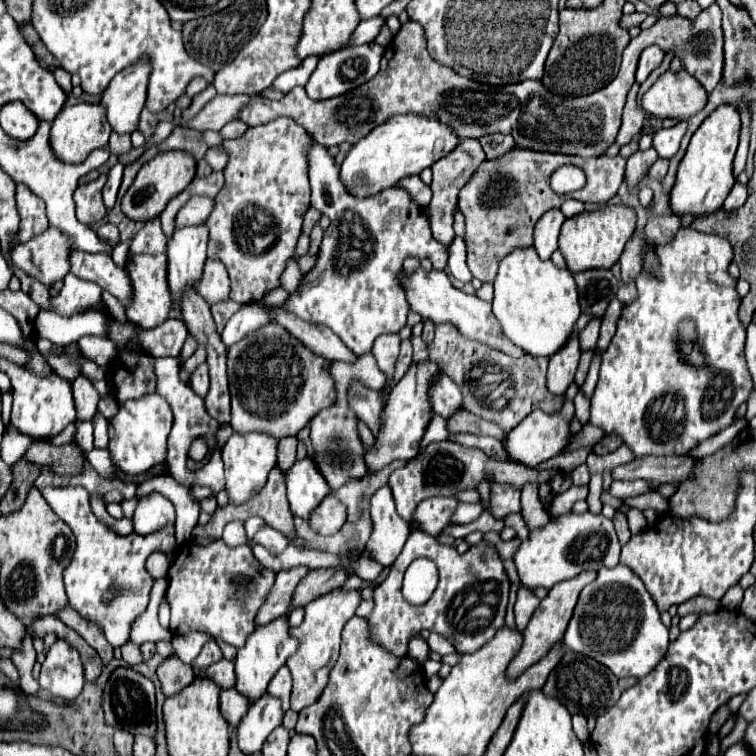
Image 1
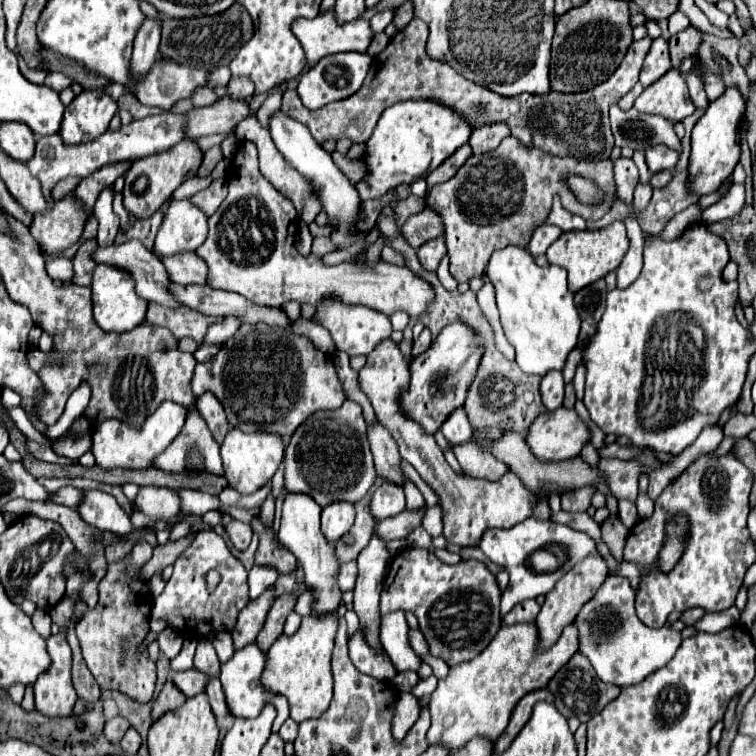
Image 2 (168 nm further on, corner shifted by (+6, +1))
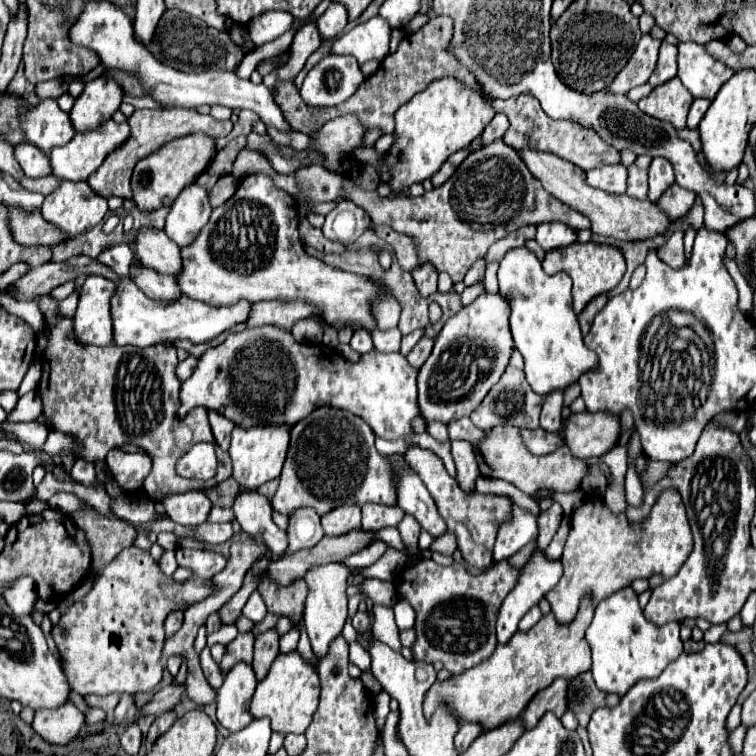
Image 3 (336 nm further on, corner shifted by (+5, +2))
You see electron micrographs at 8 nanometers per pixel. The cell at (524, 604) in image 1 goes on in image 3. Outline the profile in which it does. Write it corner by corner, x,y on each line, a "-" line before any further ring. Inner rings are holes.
535,605
533,609
529,609
529,613
525,613
525,617
519,621
519,631
529,631
539,619
541,619
541,609

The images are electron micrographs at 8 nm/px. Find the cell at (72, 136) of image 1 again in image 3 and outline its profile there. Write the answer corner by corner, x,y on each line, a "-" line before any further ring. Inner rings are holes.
97,77
85,83
83,93
75,99
71,121
75,131
87,131
109,119
121,105
123,89
111,77

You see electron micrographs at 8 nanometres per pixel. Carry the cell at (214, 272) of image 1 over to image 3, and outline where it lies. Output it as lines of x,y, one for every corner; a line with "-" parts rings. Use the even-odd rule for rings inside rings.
141,227
133,241
133,249
141,265
157,269
157,273
177,275
177,269
181,269
179,247
159,229

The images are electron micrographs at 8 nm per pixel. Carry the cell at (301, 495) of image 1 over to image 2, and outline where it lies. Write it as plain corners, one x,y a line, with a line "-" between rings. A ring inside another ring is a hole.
290,492
284,498
284,508
282,508
282,520
280,520
280,530
278,538
292,554
298,558
298,562
304,568
306,574
306,584
314,588
316,600
314,600
314,614
326,614
334,612
340,604
342,592
334,582
334,574
338,570
338,558
334,552
334,544
330,544
322,534
320,534
320,504
312,500
308,494
300,492

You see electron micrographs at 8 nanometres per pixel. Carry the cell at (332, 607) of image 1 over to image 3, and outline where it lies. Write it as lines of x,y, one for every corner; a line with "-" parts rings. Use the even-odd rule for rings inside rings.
293,651
289,655
279,655
275,659
275,663
271,665
269,675
257,683
249,713
253,719
269,717
271,729
281,733
281,735
289,735
289,733
301,735
309,727
309,721
319,705
317,697
319,697
317,669
307,665
301,659
301,655
297,651

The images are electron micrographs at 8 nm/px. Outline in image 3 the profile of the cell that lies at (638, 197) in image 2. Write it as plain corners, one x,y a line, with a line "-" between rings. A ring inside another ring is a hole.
635,165
627,167
627,195
635,199
647,199
647,169
639,169

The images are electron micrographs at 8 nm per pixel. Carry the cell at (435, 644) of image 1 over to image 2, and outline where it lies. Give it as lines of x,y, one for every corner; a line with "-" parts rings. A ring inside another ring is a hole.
410,630
410,646
416,650
416,654
420,656
428,656
430,654
430,648
428,648
428,642
424,638
424,634
420,630

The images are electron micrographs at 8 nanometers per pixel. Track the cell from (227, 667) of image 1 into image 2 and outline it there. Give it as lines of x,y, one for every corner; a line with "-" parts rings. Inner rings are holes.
184,670
184,672
178,672
172,676
172,682
190,698
194,694
200,694
204,690
204,686
208,684
210,676
200,672
200,670

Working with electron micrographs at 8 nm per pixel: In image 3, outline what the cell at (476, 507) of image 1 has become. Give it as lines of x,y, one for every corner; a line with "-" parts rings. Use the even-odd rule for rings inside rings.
401,455
389,457
395,471
397,471
397,501
399,507
417,519
417,523
429,531
435,539
447,533
447,525
443,517
439,515
435,501
431,499
427,487
423,481
413,473
413,469
407,465
407,461

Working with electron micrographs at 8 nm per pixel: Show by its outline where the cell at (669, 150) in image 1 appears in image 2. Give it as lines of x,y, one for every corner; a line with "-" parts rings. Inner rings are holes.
656,144
656,146
646,148
646,164
648,164
650,172
672,170
676,160
678,160
678,152
664,146
664,144

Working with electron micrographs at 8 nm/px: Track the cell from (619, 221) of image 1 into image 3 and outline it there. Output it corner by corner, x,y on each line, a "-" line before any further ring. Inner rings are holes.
573,243
569,249
555,249
549,251
543,259
543,271
547,275
555,275
559,271
567,273
573,279
573,309
575,313
581,313
585,305
601,295
609,293
613,287
619,285
623,273
625,273
625,259
619,249
609,245
597,245
597,243

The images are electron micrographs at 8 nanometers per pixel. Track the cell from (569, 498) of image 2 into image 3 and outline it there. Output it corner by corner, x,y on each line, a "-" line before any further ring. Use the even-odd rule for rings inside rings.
553,503
545,513
539,515
539,539
537,539
539,551
543,551
551,543
553,535
557,533
557,527
561,523
561,513
563,513
561,507
557,503

